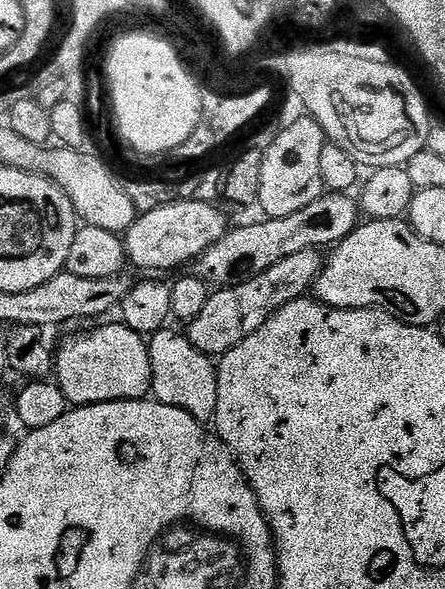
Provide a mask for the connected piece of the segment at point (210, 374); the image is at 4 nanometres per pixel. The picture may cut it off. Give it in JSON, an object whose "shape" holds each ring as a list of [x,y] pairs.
{"shape":[[[173,328],[159,330],[149,339],[148,345],[152,360],[153,397],[164,403],[165,406],[180,408],[184,412],[188,412],[198,422],[209,423],[213,419],[218,403],[218,371],[215,359],[211,355],[200,352],[200,348],[196,348],[196,344],[192,344],[185,333],[178,331],[177,334]]]}

